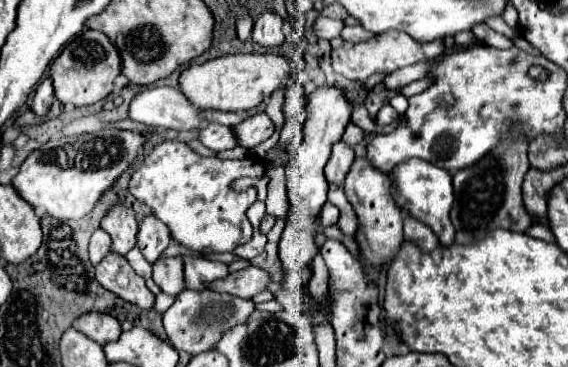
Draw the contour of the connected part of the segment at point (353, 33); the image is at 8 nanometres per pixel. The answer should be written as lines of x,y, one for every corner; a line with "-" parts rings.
356,25
356,27
346,27
346,29
344,29
344,33
342,33
342,37
344,37
346,41
352,41
352,43
360,43
360,41
368,41
368,39
374,39
376,35
374,35
372,31
368,31
368,29
364,29
362,25

